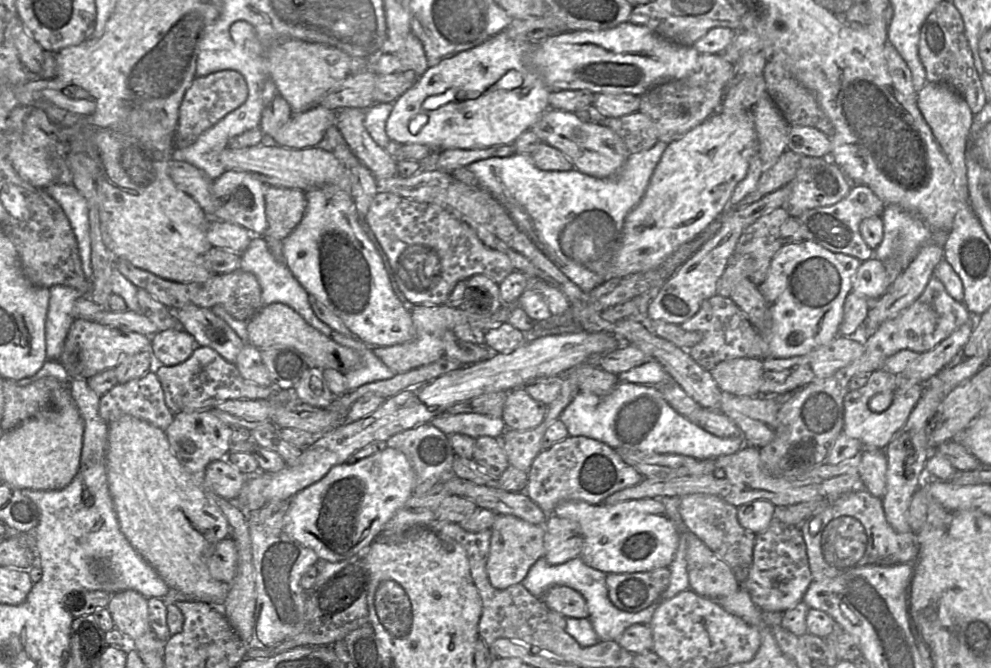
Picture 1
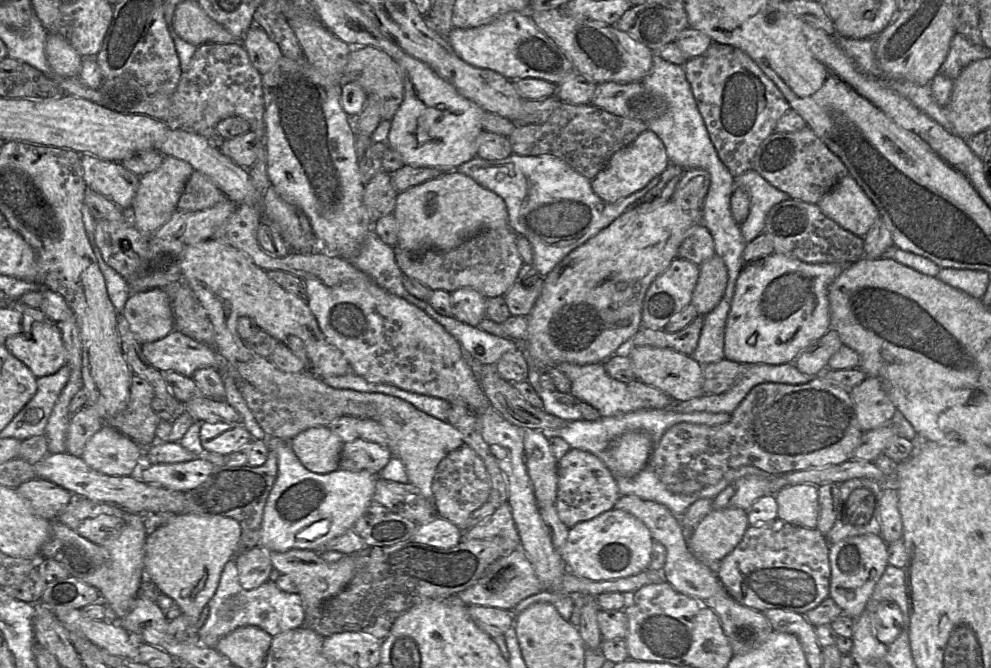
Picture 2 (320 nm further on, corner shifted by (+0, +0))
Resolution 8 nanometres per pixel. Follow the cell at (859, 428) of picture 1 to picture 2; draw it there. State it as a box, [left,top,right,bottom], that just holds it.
[649,375,863,495]

